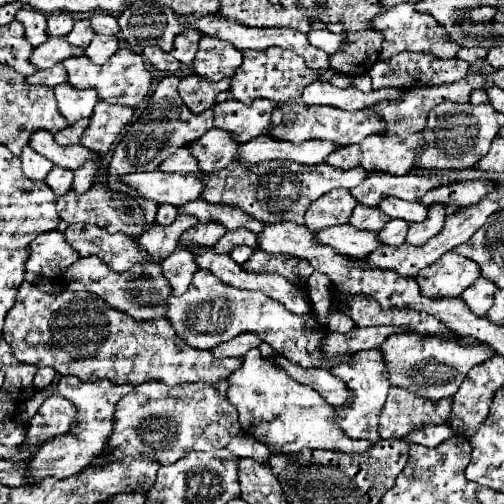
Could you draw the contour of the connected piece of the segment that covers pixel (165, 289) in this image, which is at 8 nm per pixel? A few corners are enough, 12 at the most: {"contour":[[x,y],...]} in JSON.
{"contour":[[99,257],[65,273],[137,321],[165,317],[171,289],[159,263],[115,273]]}

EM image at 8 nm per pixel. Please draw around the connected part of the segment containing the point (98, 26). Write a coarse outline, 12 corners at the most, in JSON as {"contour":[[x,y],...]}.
{"contour":[[99,13],[91,27],[99,35],[119,35],[113,15]]}

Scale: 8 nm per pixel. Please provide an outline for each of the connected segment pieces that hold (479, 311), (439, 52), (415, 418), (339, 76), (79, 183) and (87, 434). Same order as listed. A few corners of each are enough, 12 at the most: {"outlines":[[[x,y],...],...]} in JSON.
{"outlines":[[[479,277],[461,299],[473,315],[483,317],[497,287]],[[413,3],[383,9],[371,27],[383,33],[381,59],[403,51],[451,59],[433,17]],[[391,387],[381,439],[447,423],[451,399],[431,401]],[[333,69],[319,73],[321,81],[345,89],[353,85],[351,77]],[[95,163],[75,171],[73,191],[83,195],[95,181]],[[73,375],[55,389],[79,417],[37,451],[23,485],[81,473],[113,429],[133,385]]]}

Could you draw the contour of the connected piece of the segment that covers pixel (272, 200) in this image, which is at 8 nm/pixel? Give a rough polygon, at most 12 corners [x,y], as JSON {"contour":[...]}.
{"contour":[[235,161],[203,175],[201,199],[263,223],[293,221],[315,199],[369,173]]}

